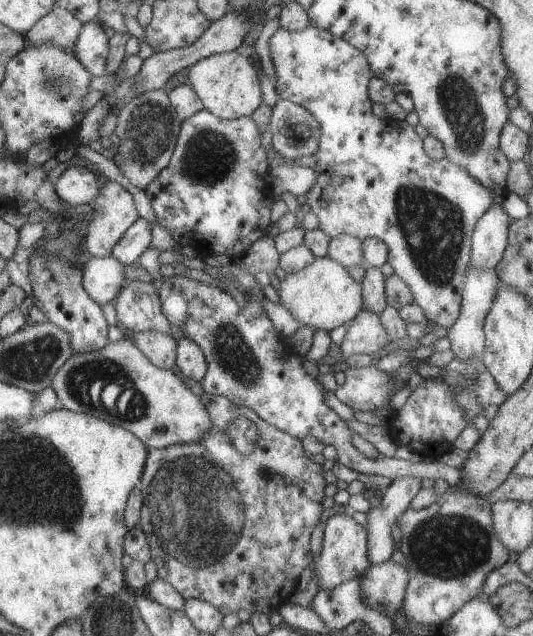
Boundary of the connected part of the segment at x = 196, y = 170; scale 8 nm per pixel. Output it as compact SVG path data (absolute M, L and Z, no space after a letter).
M203 108L195 115L182 120L179 137L169 165L159 173L155 182L145 189L163 226L177 246L189 245L200 257L206 255L233 255L241 257L253 243L267 235L271 222L271 207L276 200L267 182L269 173L267 152L261 143L261 131L251 117L224 120Z

